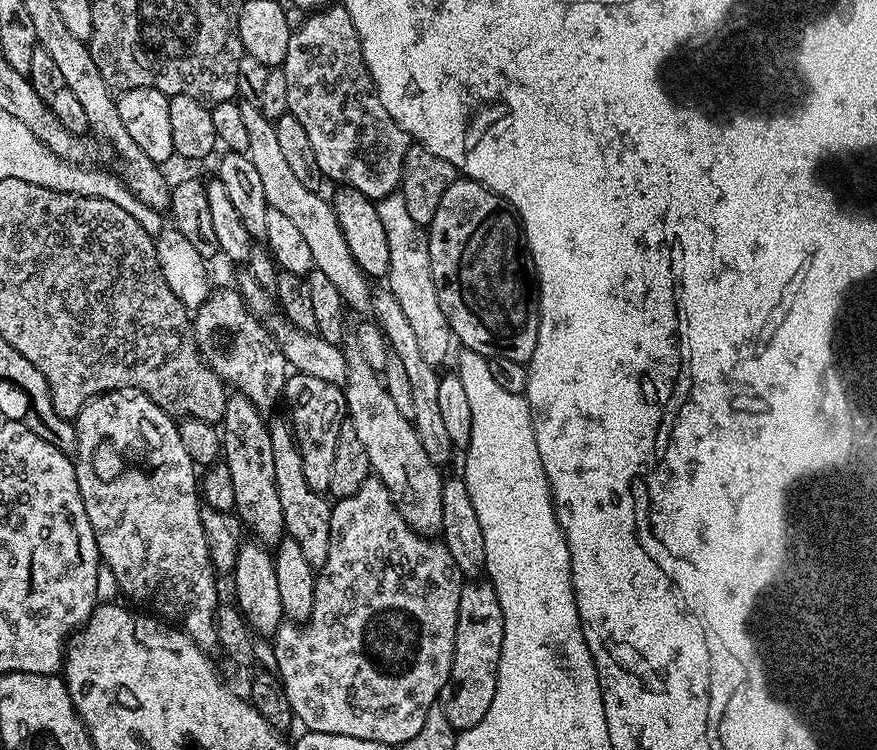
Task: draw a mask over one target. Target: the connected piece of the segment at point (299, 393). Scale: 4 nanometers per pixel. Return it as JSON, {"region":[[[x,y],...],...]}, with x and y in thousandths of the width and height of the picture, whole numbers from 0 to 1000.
{"region":[[[338,496],[336,499],[330,500],[327,509],[324,512],[324,527],[323,532],[328,533],[328,539],[333,543],[333,576],[332,580],[338,588],[340,600],[344,605],[344,632],[349,632],[349,644],[353,647],[353,653],[359,656],[373,657],[374,649],[376,648],[376,631],[381,628],[381,599],[385,596],[385,573],[390,573],[390,563],[397,553],[397,537],[392,529],[392,519],[387,512],[377,512],[371,509],[368,504],[358,504],[358,499],[349,499],[348,496]]]}

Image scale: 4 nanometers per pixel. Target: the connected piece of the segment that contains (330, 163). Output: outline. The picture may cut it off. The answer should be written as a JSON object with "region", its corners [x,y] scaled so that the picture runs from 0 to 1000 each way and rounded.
{"region":[[[375,4],[373,11],[366,11],[349,21],[347,32],[334,41],[331,51],[331,61],[326,61],[326,77],[322,89],[326,99],[326,136],[328,137],[330,151],[335,157],[340,157],[340,163],[344,163],[349,180],[353,183],[353,195],[358,199],[358,211],[363,211],[366,236],[374,239],[375,235],[376,239],[384,240],[382,243],[384,247],[403,251],[404,253],[413,253],[413,259],[417,259],[417,264],[426,268],[436,267],[450,257],[456,248],[458,216],[463,211],[468,183],[461,177],[458,168],[454,168],[454,163],[449,163],[449,157],[445,157],[445,152],[440,152],[440,141],[436,141],[436,136],[431,131],[424,100],[420,96],[420,89],[415,81],[408,40],[404,40],[404,29],[399,29],[399,19],[395,19],[391,4]]]}

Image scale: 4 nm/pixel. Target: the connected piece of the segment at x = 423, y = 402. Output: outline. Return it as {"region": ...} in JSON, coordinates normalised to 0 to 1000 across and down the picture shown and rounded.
{"region":[[[429,387],[424,391],[423,420],[428,431],[433,433],[438,441],[438,449],[442,453],[442,463],[446,473],[453,475],[458,481],[458,489],[463,492],[463,500],[468,504],[468,520],[472,529],[472,557],[470,564],[474,568],[474,577],[481,589],[486,605],[490,605],[490,616],[498,621],[506,621],[506,617],[518,607],[518,599],[513,589],[513,579],[509,575],[509,567],[504,559],[504,551],[499,543],[499,509],[503,497],[481,477],[480,468],[475,463],[475,451],[461,415],[454,408],[449,392],[441,387]]]}

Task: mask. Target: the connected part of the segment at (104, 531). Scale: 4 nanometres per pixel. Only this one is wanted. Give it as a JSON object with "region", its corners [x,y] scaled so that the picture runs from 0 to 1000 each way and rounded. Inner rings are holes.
{"region":[[[132,517],[128,523],[119,523],[115,528],[101,533],[99,541],[88,552],[84,564],[87,568],[87,601],[84,604],[87,636],[94,659],[94,669],[98,675],[98,691],[103,691],[103,701],[107,707],[107,717],[112,723],[117,756],[130,760],[130,771],[135,776],[138,791],[143,796],[146,793],[152,800],[152,803],[149,801],[152,807],[182,824],[206,821],[210,825],[208,841],[226,863],[234,867],[242,867],[242,863],[245,865],[249,859],[246,853],[246,812],[249,809],[246,772],[249,772],[249,764],[242,755],[242,745],[235,728],[235,712],[230,707],[230,691],[228,689],[230,668],[226,655],[226,624],[219,617],[217,605],[212,605],[212,599],[208,595],[202,561],[192,551],[186,549],[174,533],[166,531],[166,525],[152,517]]]}

